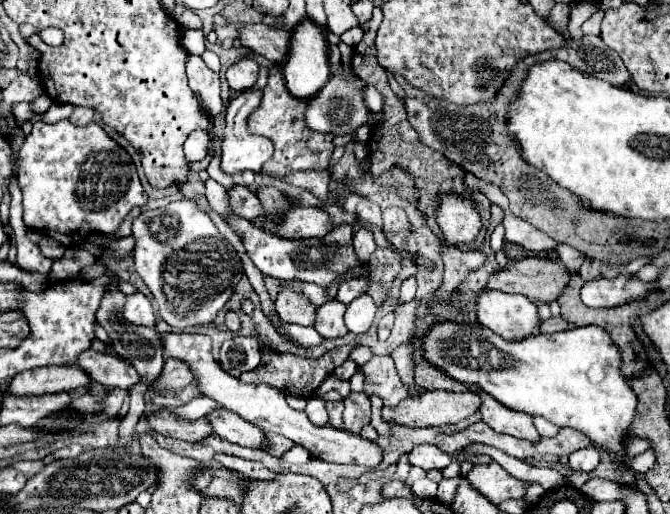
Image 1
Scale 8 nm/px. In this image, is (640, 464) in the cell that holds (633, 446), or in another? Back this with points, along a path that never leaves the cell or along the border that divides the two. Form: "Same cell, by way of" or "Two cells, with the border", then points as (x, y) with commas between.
Two cells, with the border (629, 460), (631, 458), (634, 458), (635, 456), (638, 456), (639, 454), (642, 454), (643, 452), (646, 452), (647, 450), (652, 449)

